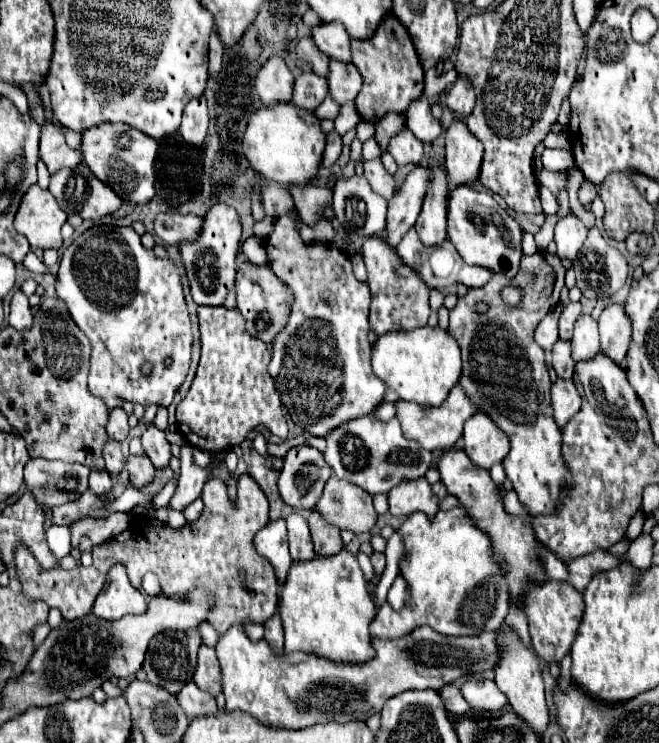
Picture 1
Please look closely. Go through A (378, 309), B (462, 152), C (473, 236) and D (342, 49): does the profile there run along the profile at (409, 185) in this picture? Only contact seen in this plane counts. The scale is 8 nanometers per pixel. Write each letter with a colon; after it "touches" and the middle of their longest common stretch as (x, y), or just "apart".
A: touches (389, 243)
B: apart
C: apart
D: apart

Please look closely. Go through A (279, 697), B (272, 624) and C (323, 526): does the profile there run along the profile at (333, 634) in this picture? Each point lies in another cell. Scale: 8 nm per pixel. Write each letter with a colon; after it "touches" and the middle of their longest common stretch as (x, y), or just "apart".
A: touches (336, 660)
B: touches (282, 631)
C: touches (330, 554)

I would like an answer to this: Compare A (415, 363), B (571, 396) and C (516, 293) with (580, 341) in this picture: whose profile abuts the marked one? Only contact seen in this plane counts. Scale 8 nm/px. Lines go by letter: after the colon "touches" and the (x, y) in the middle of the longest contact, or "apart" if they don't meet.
A: apart
B: apart
C: apart

